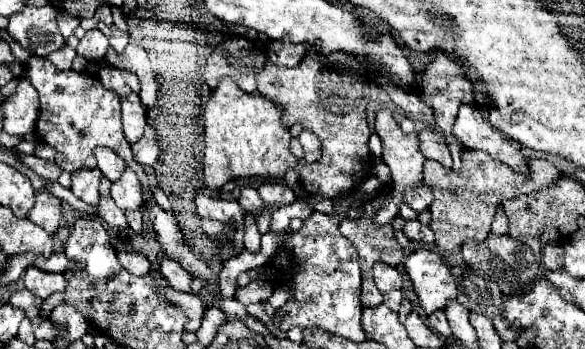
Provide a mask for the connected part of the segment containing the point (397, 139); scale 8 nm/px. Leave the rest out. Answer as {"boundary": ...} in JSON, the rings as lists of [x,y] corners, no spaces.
{"boundary":[[[385,107],[377,111],[373,129],[383,143],[383,161],[391,169],[397,193],[407,187],[417,187],[423,181],[425,163],[425,157],[417,145],[417,135],[405,133]]]}

